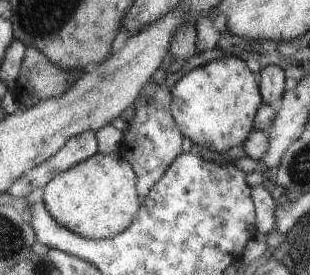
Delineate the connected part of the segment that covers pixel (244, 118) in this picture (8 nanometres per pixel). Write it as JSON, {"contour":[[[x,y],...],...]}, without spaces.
{"contour":[[[226,55],[198,66],[178,79],[171,89],[171,114],[184,137],[191,139],[198,147],[224,155],[226,151],[242,145],[248,139],[254,131],[256,112],[263,103],[278,103],[286,91],[285,79],[284,70],[280,66],[267,65],[255,75],[248,70],[246,61],[241,57]]]}

